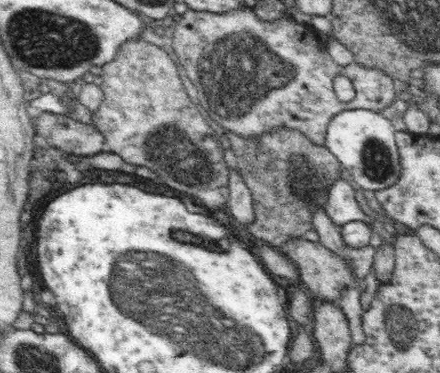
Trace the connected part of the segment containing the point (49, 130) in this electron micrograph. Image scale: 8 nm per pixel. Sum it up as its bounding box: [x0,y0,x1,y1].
[33,112,106,156]

